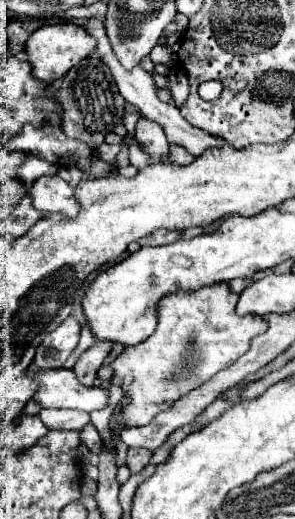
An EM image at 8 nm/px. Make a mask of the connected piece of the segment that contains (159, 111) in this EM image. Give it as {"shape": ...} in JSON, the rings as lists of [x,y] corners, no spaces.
{"shape":[[[92,19],[92,21],[86,25],[86,31],[98,41],[96,51],[102,55],[102,61],[112,69],[112,75],[116,77],[116,85],[118,85],[122,97],[124,97],[128,103],[136,105],[144,117],[148,117],[150,121],[158,123],[158,125],[164,129],[164,135],[168,137],[170,143],[178,143],[178,145],[186,147],[186,149],[188,149],[192,155],[196,155],[196,157],[198,157],[200,153],[204,153],[204,149],[218,147],[218,141],[222,141],[222,139],[212,137],[212,135],[208,135],[208,133],[204,133],[204,131],[192,127],[192,125],[180,115],[180,111],[178,111],[174,105],[162,103],[162,101],[156,97],[156,85],[154,85],[150,73],[146,73],[142,67],[136,67],[136,69],[132,69],[132,73],[128,73],[128,71],[116,61],[116,55],[112,53],[112,47],[110,47],[110,41],[108,41],[108,37],[106,37],[106,29],[104,29],[104,23],[102,23],[102,21]]]}

